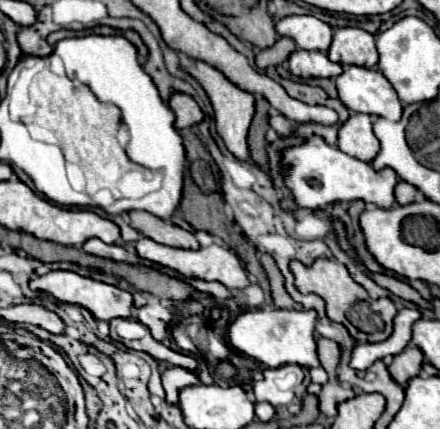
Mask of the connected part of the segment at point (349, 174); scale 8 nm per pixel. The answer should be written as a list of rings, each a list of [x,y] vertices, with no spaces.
[[[312,136],[306,144],[288,148],[282,160],[286,168],[286,184],[292,188],[298,206],[302,208],[318,208],[330,202],[352,202],[364,200],[372,202],[380,208],[394,206],[394,186],[398,182],[398,174],[392,168],[374,170],[368,162],[352,158],[340,148],[326,144],[320,136]]]

